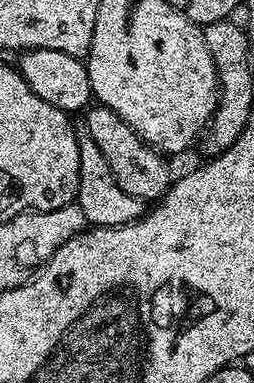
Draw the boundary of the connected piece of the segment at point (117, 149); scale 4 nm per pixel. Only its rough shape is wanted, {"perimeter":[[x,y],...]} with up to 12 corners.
{"perimeter":[[90,107],[84,131],[121,189],[160,200],[168,159],[110,108]]}

